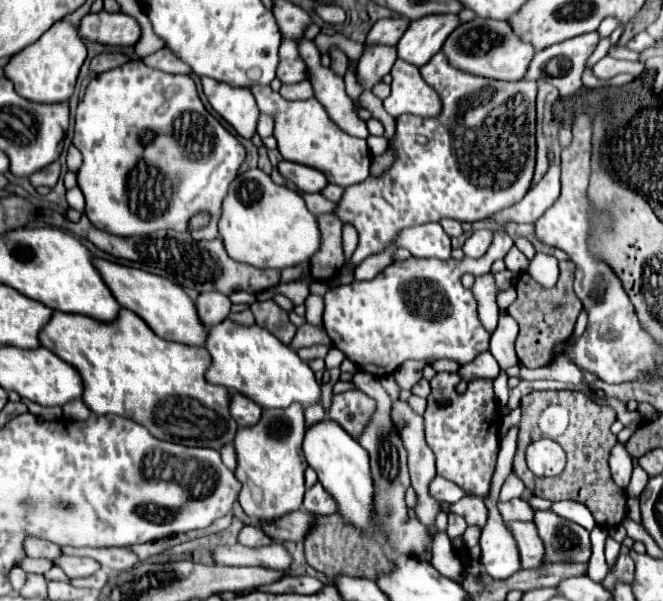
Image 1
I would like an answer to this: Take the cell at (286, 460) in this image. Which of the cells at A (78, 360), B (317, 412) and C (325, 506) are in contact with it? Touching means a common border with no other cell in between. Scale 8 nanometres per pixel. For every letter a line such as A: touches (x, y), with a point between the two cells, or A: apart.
A: touches (234, 435)
B: touches (304, 417)
C: touches (303, 498)

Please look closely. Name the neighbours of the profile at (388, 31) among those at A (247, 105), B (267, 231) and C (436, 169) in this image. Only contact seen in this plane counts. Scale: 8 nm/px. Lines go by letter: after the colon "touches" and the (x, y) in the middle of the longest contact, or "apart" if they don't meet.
A: apart
B: apart
C: apart

